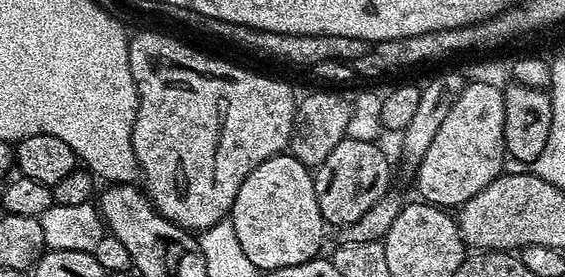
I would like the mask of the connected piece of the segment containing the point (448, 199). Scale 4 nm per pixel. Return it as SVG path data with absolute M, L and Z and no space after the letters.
M479 81L463 84L454 106L440 123L440 131L436 131L436 139L432 139L432 147L428 147L421 165L417 166L418 189L423 202L439 207L460 207L500 176L504 169L502 157L507 156L505 114L506 98L499 86Z

